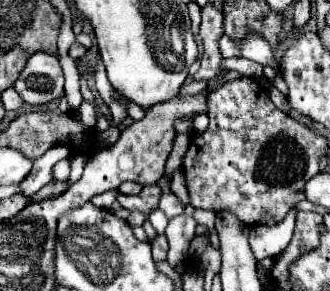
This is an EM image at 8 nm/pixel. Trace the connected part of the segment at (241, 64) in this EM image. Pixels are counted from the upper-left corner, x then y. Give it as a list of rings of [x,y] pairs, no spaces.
[[[234,57],[227,58],[222,61],[221,69],[223,71],[237,71],[247,76],[262,76],[264,67],[256,62],[252,62],[246,58]]]

